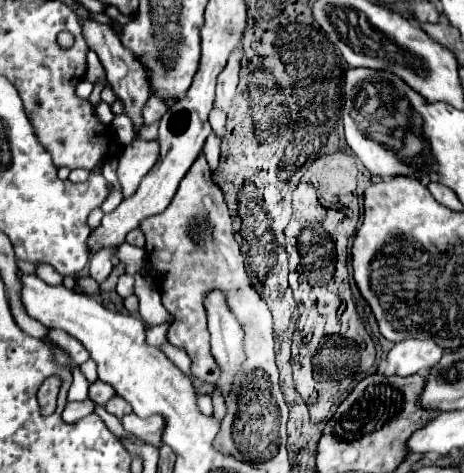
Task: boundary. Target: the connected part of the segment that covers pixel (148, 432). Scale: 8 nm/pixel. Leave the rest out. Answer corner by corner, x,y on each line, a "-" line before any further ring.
130,413
126,417
122,417
122,425
126,431
134,433
136,437
152,443
154,447
160,447
162,441
160,441
160,435
162,435
162,417
150,417
150,419
140,419
138,415

